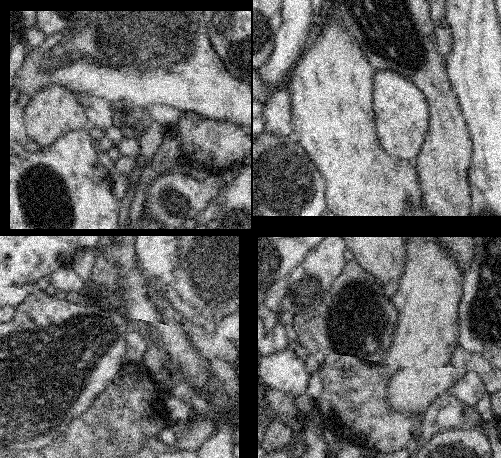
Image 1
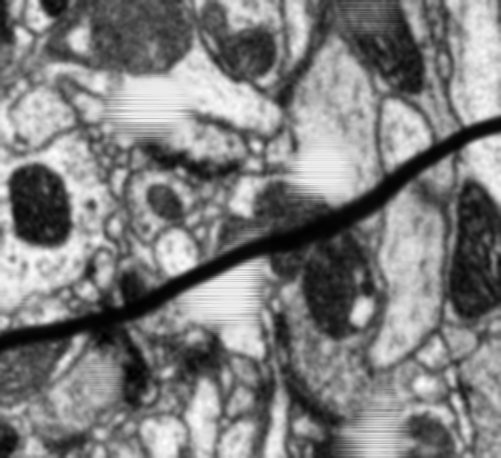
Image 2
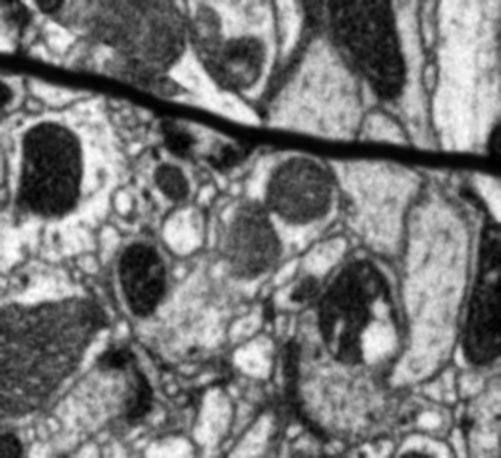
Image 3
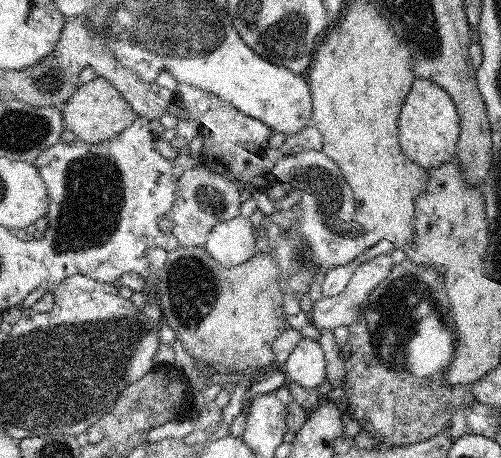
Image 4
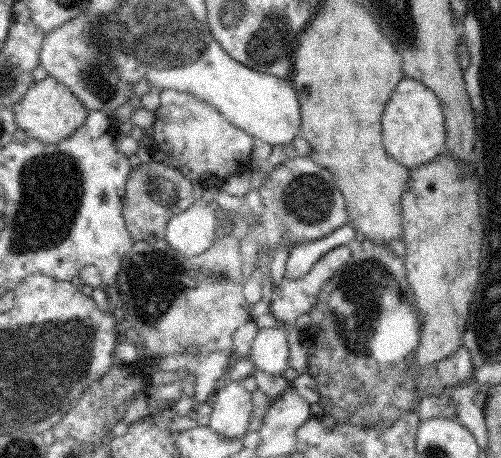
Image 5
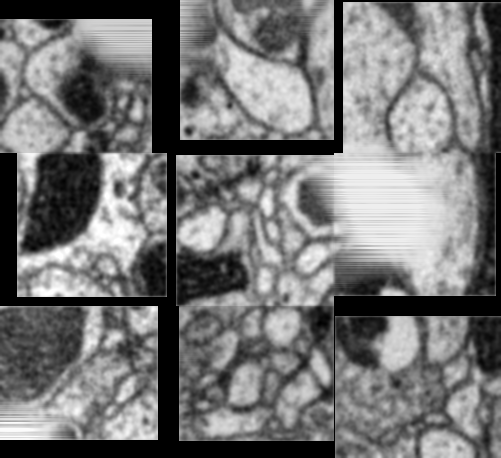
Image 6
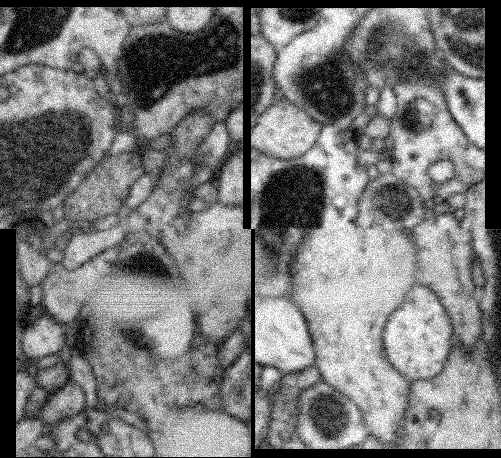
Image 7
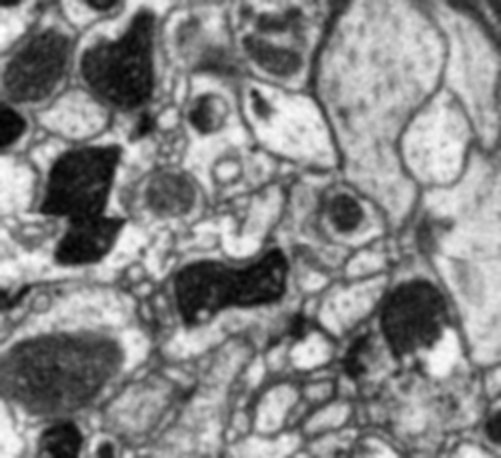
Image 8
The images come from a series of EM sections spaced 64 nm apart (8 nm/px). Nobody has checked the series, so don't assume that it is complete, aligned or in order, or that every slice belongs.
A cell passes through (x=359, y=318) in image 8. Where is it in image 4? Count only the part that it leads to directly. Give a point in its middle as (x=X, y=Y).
(x=329, y=313)

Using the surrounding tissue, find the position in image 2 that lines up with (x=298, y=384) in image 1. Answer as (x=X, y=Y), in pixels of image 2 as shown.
(x=261, y=353)

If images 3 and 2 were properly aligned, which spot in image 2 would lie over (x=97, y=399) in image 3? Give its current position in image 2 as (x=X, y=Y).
(x=90, y=379)

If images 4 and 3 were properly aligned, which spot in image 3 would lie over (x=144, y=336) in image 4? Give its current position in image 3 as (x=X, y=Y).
(x=96, y=324)

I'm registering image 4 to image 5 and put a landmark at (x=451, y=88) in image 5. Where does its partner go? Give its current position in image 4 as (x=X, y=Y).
(x=467, y=88)

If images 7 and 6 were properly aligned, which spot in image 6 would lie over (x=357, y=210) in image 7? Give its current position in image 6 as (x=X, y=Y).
(x=136, y=187)

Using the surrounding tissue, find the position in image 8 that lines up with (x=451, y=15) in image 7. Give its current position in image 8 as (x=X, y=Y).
(x=253, y=16)

